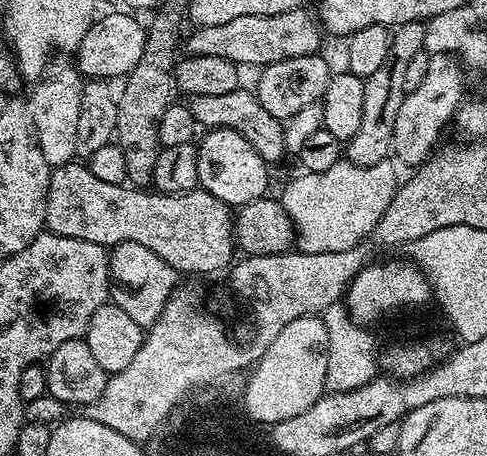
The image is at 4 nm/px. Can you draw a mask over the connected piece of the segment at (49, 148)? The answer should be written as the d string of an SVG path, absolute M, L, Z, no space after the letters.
M70 59L57 60L48 63L45 75L34 81L35 89L31 96L26 97L29 110L33 114L33 126L37 130L41 154L45 154L45 162L50 164L52 169L72 163L76 159L77 118L81 114L81 94L85 83L78 67Z

